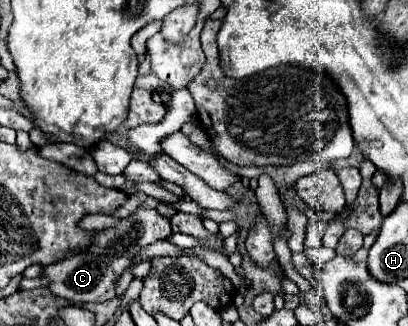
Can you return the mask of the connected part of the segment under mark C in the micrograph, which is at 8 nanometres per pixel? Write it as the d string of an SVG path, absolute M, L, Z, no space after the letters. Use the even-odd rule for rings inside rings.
M140 208L138 214L128 216L122 224L102 230L98 234L98 238L94 238L88 252L82 252L74 258L56 262L54 266L46 266L40 276L48 280L48 288L54 292L54 296L60 296L64 300L70 300L76 304L106 302L106 300L114 298L114 284L120 278L120 274L124 272L124 268L130 264L130 260L136 256L136 252L146 244L152 244L160 238L168 238L170 234L172 234L172 230L170 230L168 218L158 216L158 212L154 208ZM112 268L118 268L118 274Z

